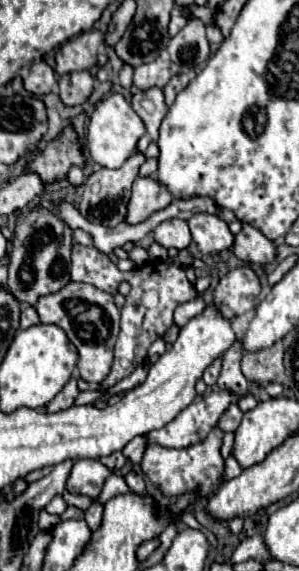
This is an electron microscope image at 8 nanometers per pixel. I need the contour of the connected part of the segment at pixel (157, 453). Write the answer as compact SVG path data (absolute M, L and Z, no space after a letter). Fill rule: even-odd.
M213 428L203 442L189 446L189 448L181 448L181 450L163 448L159 444L149 444L141 460L141 470L155 486L161 488L165 496L179 496L183 492L191 492L199 488L201 498L205 498L221 484L221 474L223 474L223 458L219 452L221 436L223 432L219 428Z

